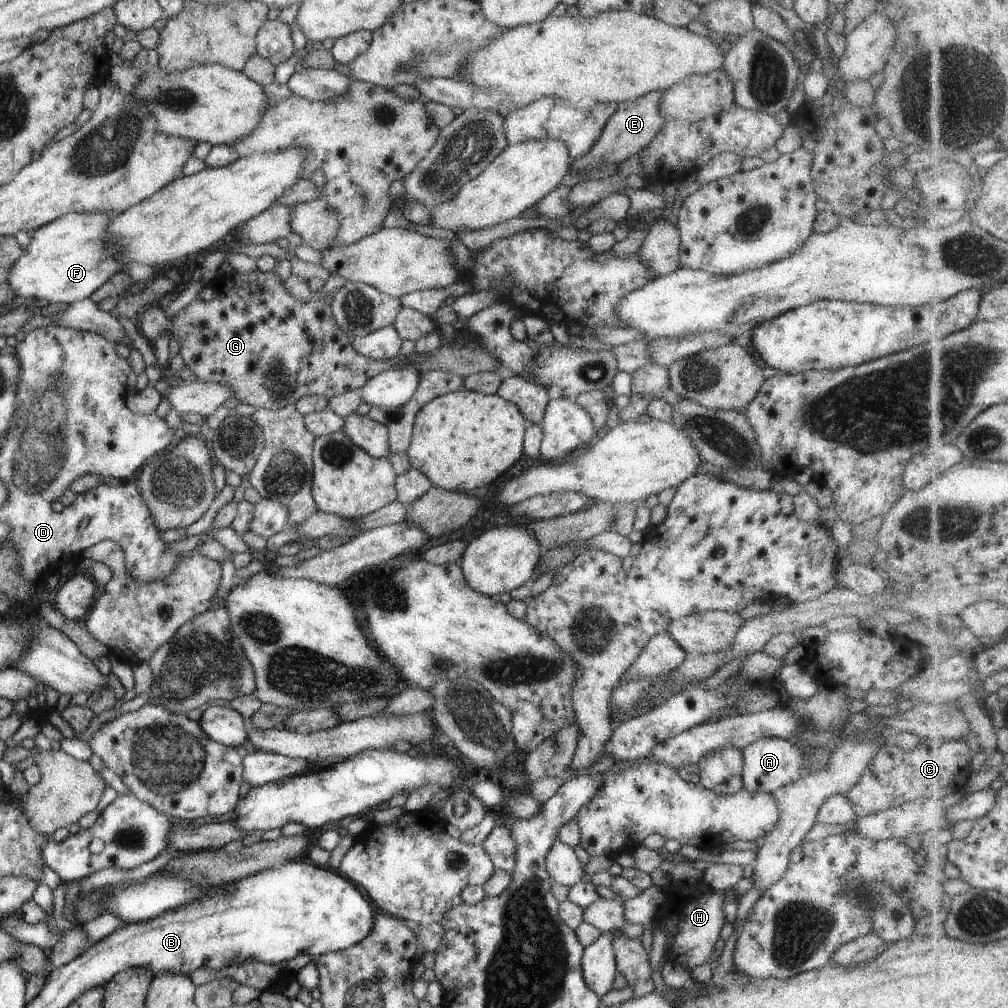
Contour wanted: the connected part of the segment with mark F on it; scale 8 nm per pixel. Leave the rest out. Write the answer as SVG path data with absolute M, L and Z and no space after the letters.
M107 212L67 213L40 226L31 234L25 252L9 268L5 284L11 286L15 297L27 298L32 303L45 300L53 304L71 304L87 298L122 270L121 264L113 260L105 248L105 226L111 219Z

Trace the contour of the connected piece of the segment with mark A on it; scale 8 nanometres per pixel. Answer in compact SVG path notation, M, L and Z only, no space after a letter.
M761 737L746 744L741 749L742 769L741 780L742 787L747 792L769 793L775 792L777 788L781 788L787 782L795 782L801 776L809 776L819 772L821 768L825 768L825 764L831 758L830 750L815 750L813 754L809 754L807 758L803 756L803 750L799 744L793 744L789 739L779 737Z

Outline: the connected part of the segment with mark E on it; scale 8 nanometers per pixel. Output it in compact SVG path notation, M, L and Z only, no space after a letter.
M648 92L635 100L617 103L615 112L607 119L601 134L593 143L593 146L569 165L569 172L579 172L587 166L601 166L601 164L619 164L622 160L633 156L639 150L645 148L655 132L663 126L664 118L659 114L659 100L662 92Z

